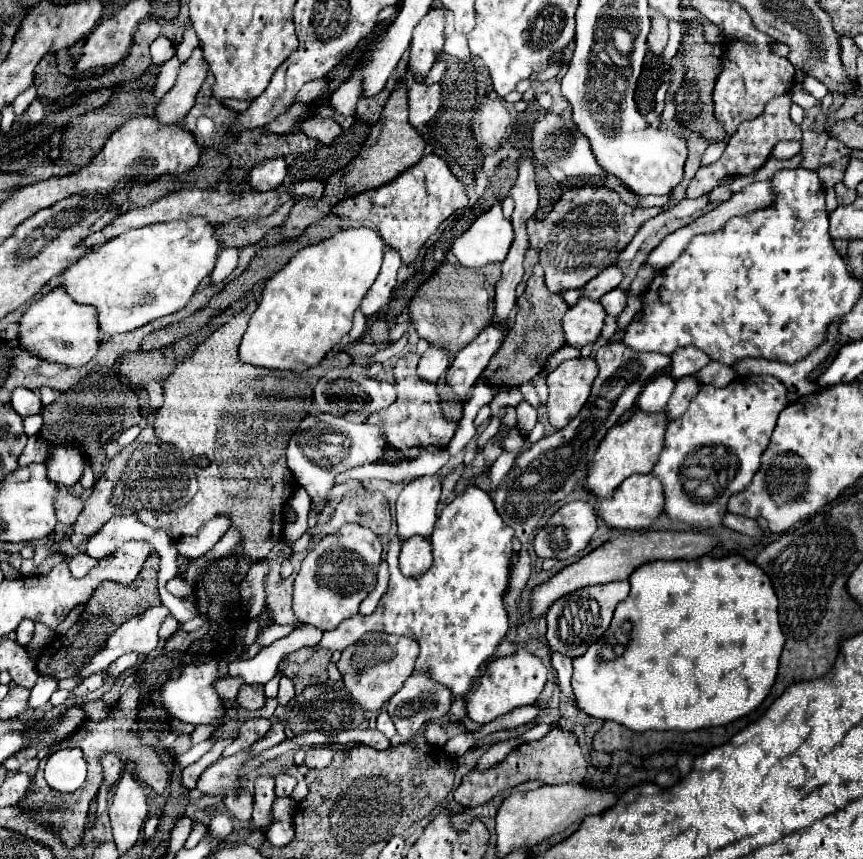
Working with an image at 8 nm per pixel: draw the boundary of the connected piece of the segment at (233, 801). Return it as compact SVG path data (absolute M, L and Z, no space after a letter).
M274 723L274 725L270 727L270 733L266 733L266 737L258 739L250 749L242 749L240 753L236 753L236 755L232 755L232 757L226 757L226 759L218 759L214 765L210 765L210 767L200 775L200 779L198 779L198 785L196 785L198 791L204 793L204 795L222 797L222 799L224 799L224 807L228 809L228 813L230 813L232 817L236 817L238 821L248 821L248 819L252 817L254 797L253 794L242 785L242 777L238 775L238 771L244 769L246 763L252 761L256 755L260 755L260 753L264 753L264 751L276 747L276 745L282 743L284 739L286 739L286 735L284 735L284 725Z

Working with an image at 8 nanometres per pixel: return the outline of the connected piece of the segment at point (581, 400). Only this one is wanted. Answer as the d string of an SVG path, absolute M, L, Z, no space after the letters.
M582 357L564 361L552 373L548 373L548 421L556 429L566 427L580 413L590 395L590 387L596 375L596 361Z

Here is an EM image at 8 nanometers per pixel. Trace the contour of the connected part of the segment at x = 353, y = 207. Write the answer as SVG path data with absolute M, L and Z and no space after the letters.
M426 155L414 167L400 173L394 181L374 191L370 189L366 193L358 193L358 197L342 199L338 205L334 205L332 213L356 221L370 221L384 239L384 243L394 247L400 253L402 263L408 265L418 257L420 247L438 229L438 225L446 217L450 217L456 209L466 205L468 205L466 189L452 175L446 161L436 155Z

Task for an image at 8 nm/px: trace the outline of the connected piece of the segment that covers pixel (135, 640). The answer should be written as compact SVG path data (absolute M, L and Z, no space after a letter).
M158 605L146 609L142 615L128 619L124 625L120 625L120 629L116 629L110 635L106 647L100 653L96 653L88 665L80 669L80 675L88 677L96 671L102 671L110 663L114 663L120 655L130 651L138 651L142 655L152 651L158 645L158 631L168 615L170 611Z

